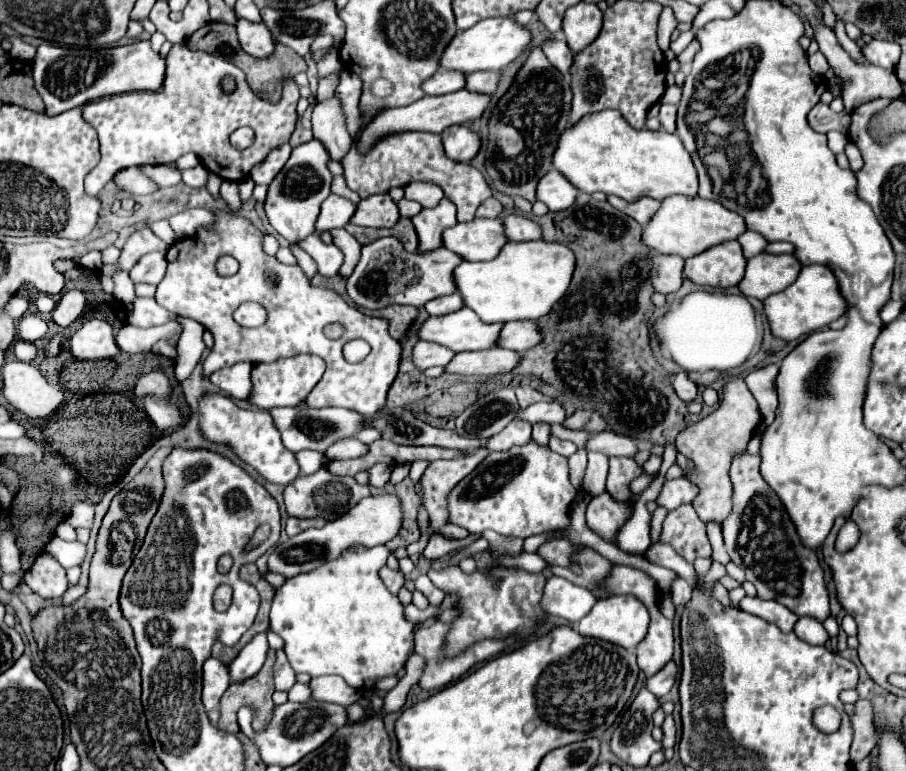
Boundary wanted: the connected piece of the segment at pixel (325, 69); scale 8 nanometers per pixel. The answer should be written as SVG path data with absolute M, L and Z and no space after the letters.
M334 48L334 50L330 50L328 54L324 54L320 60L318 60L318 76L322 78L322 76L328 76L328 74L332 74L332 72L338 72L340 68L342 68L342 64L340 64L340 58L338 58L338 50Z

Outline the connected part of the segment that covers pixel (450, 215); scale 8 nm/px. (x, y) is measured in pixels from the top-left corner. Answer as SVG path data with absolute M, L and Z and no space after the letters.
M442 198L434 208L422 208L422 212L412 218L412 222L420 240L418 250L428 252L440 246L442 230L456 224L456 208L448 198Z

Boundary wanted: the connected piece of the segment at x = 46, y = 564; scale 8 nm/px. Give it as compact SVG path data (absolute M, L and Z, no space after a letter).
M46 550L34 560L32 568L26 572L26 584L32 588L32 592L48 600L62 596L68 588L74 588L66 580L64 568Z

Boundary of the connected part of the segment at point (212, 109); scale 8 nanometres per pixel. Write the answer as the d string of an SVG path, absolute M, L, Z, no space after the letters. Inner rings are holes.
M176 44L166 56L166 78L158 92L118 94L94 100L82 108L84 118L98 132L102 154L98 166L86 176L86 192L98 194L118 170L144 164L166 164L166 160L178 160L186 152L194 152L208 172L224 180L242 180L254 164L266 158L272 148L288 142L298 122L298 98L300 94L296 82L286 82L278 104L260 100L246 86L244 72L240 68L208 52ZM226 74L236 78L236 90L232 94L224 94L220 90L220 78ZM240 126L250 126L256 134L254 144L242 152L228 140Z

